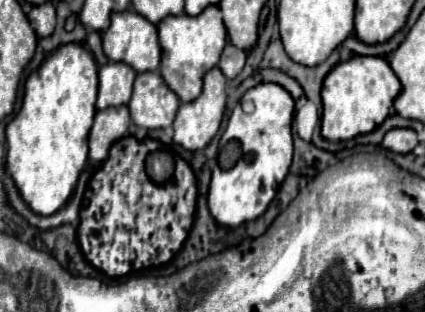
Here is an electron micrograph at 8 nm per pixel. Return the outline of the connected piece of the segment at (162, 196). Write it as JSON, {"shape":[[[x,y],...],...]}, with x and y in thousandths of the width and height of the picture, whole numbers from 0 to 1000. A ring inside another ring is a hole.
{"shape":[[[296,436],[268,455],[198,622],[184,776],[202,833],[259,891],[391,846],[428,795],[456,712],[466,609],[447,526],[419,506],[409,583],[391,583],[386,596],[362,590],[339,551],[339,513],[367,474],[386,468],[353,442],[320,449],[315,436]]]}

